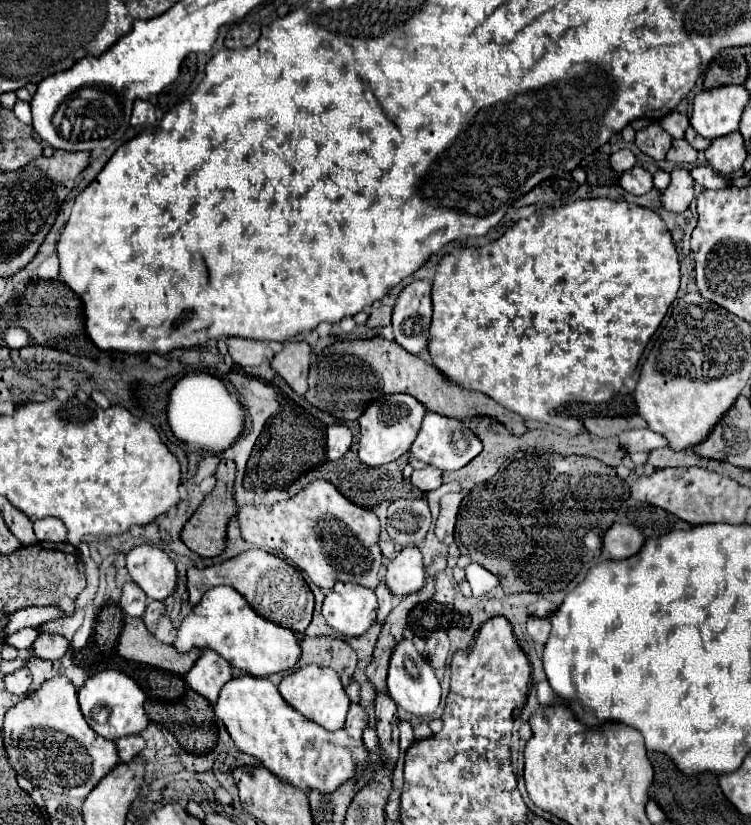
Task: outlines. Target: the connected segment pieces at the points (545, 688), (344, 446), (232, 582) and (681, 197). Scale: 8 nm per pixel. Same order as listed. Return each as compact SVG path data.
M542 680L536 684L536 696L538 696L538 702L540 704L550 704L554 702L554 690L550 688L548 680Z
M332 424L328 428L328 440L326 440L326 456L328 460L338 460L344 456L344 452L350 448L352 432L344 424Z
M254 548L254 550L246 550L222 564L214 564L208 568L188 568L188 594L190 594L190 604L198 604L200 598L204 596L206 590L214 588L214 586L232 586L234 590L238 590L248 604L264 618L286 626L290 630L294 630L296 634L304 634L304 630L308 628L310 620L312 620L312 610L314 610L314 596L308 588L308 584L304 582L302 574L290 566L288 562L268 554L262 548Z
M674 168L670 176L672 182L662 194L662 206L670 212L684 212L694 198L694 178L686 168Z

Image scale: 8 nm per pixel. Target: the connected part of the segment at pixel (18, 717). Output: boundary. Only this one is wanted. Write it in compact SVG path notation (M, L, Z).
M62 674L46 680L38 690L28 694L22 702L18 702L16 706L12 706L6 712L2 736L4 736L4 750L6 750L8 764L14 768L14 772L18 776L24 776L36 788L46 788L54 794L68 794L68 796L80 798L80 800L84 800L94 790L94 786L120 762L116 744L112 740L100 738L86 724L86 720L80 712L80 706L78 706L76 688Z

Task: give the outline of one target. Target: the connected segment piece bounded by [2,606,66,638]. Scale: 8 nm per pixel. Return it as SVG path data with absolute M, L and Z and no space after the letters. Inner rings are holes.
M34 606L34 608L18 610L18 612L14 612L10 616L8 626L2 632L2 638L8 636L8 634L12 634L12 632L16 632L16 630L38 628L44 622L52 622L52 620L58 620L58 618L66 618L64 610L60 610L58 606Z

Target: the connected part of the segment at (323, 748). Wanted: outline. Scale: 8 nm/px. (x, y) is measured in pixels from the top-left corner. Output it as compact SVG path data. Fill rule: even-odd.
M244 674L222 686L214 704L214 714L224 722L240 752L256 756L272 774L304 792L318 790L322 794L330 794L348 778L356 778L356 766L368 768L370 764L362 744L362 730L368 716L360 704L350 704L342 730L324 732L318 724L290 708L268 678Z

